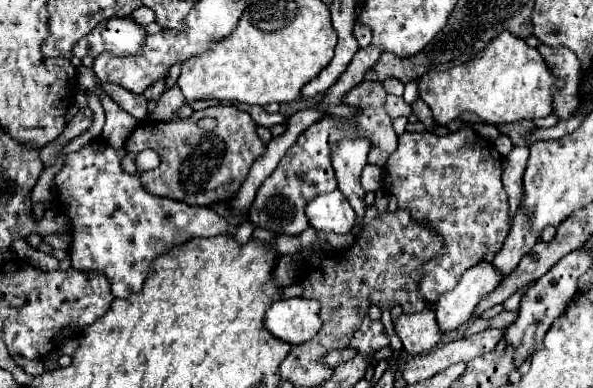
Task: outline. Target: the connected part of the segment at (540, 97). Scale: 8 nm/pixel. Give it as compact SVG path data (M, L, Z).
M501 32L469 62L445 72L423 74L419 78L419 98L431 108L439 126L447 126L467 112L477 114L483 124L501 126L549 116L555 84L563 84L563 80L555 80L551 72L547 72L547 66L535 48L529 48L525 40L511 36L509 32Z

